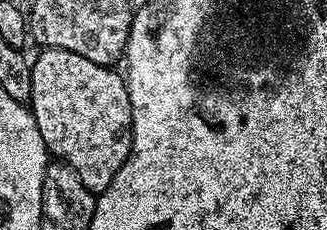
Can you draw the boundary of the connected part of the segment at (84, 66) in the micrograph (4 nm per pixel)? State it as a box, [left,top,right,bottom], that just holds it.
[29,48,131,193]

